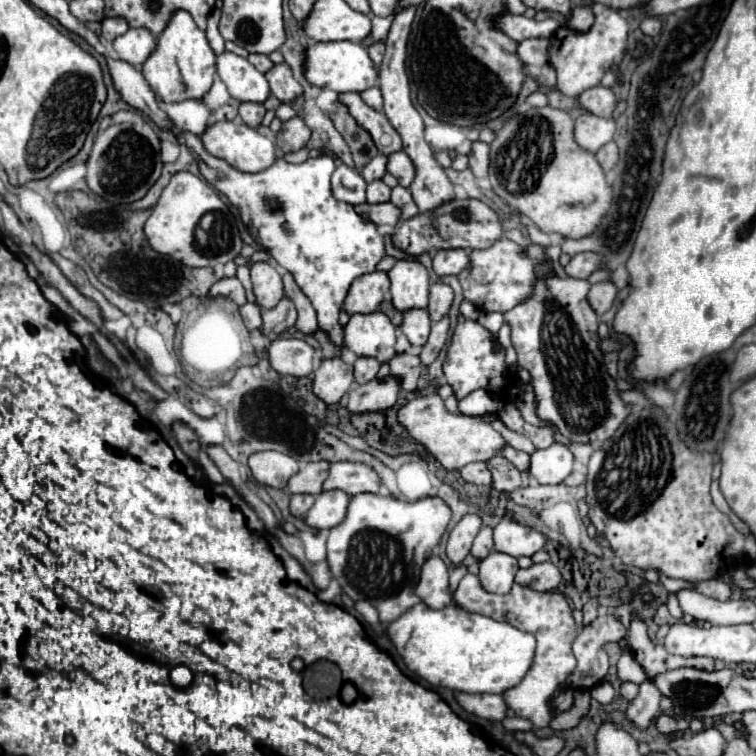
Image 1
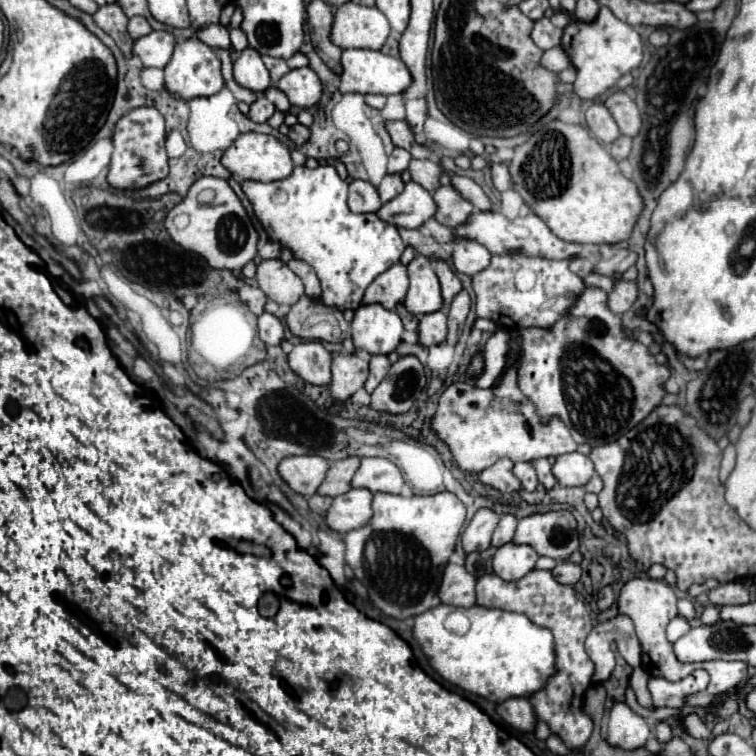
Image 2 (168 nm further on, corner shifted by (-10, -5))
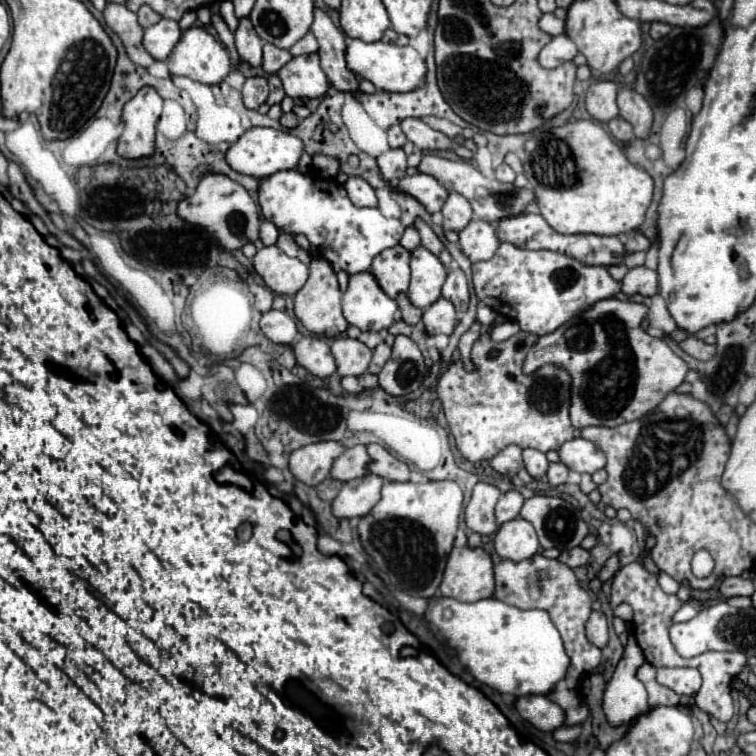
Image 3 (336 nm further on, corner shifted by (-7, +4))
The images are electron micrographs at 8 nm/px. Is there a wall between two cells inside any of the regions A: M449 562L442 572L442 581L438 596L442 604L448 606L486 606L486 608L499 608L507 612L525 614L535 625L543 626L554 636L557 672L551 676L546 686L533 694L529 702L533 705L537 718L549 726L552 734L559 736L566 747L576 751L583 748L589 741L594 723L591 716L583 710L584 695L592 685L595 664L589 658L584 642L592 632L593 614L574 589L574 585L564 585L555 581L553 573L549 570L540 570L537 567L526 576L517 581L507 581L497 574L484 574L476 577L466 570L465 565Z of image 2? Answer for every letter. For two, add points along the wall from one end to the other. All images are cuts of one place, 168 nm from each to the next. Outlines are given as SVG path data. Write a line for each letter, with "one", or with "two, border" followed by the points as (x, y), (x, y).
A: two, border (478, 577), (475, 583), (477, 604)

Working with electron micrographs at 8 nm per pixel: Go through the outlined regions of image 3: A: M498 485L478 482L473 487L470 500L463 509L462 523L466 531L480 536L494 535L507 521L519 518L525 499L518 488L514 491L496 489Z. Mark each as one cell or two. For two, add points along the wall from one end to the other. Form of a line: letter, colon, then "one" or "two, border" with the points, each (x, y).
A: two, border (502, 491), (493, 509), (494, 522), (498, 527)

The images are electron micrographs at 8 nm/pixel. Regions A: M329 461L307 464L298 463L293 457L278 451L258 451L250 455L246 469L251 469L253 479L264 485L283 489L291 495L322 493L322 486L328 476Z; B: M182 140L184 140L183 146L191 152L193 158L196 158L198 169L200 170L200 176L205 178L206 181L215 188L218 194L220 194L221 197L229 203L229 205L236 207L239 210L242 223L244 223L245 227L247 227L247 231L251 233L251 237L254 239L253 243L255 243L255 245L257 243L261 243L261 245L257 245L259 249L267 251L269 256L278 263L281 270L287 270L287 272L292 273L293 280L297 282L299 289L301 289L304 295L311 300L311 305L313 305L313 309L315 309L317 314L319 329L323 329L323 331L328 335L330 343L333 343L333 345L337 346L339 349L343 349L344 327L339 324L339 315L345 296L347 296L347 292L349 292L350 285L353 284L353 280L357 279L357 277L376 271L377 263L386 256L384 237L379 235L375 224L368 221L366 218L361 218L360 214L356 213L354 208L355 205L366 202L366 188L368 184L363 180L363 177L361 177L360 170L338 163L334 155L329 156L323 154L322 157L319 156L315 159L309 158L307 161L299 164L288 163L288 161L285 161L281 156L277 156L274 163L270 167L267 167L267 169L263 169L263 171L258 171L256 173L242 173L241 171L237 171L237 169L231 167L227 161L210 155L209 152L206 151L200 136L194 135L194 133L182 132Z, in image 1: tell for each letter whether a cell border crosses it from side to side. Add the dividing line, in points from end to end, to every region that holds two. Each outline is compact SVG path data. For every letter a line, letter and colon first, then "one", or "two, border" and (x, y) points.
A: two, border (301, 465), (298, 471), (288, 479), (285, 490)
B: two, border (337, 162), (329, 177), (331, 193), (338, 200), (343, 200), (353, 206)

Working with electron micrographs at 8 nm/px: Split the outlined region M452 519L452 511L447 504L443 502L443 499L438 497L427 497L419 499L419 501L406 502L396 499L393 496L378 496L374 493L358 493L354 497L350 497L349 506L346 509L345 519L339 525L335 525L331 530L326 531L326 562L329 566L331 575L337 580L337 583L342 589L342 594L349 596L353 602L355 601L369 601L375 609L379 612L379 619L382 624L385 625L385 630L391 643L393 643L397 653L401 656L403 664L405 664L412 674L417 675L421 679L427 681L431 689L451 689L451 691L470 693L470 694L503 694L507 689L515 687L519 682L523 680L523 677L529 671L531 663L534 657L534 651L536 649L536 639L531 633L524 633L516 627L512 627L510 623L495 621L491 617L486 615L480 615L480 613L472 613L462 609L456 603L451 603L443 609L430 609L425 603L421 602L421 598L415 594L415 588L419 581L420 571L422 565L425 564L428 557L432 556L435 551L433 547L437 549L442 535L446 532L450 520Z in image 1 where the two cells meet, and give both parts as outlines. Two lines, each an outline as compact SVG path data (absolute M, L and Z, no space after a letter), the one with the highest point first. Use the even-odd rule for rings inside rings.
M358 493L350 497L345 519L339 525L326 531L326 562L331 575L337 580L342 594L353 602L369 601L379 612L379 619L386 625L396 621L405 610L421 602L415 594L422 565L437 549L442 535L446 532L452 511L443 499L427 497L419 501L406 502L393 496L378 496L374 493Z
M420 602L412 609L405 610L396 621L386 624L385 630L409 672L427 681L435 690L444 688L470 694L503 694L523 680L531 667L536 649L536 639L531 633L524 633L510 623L462 609L456 603L443 609L430 609Z

